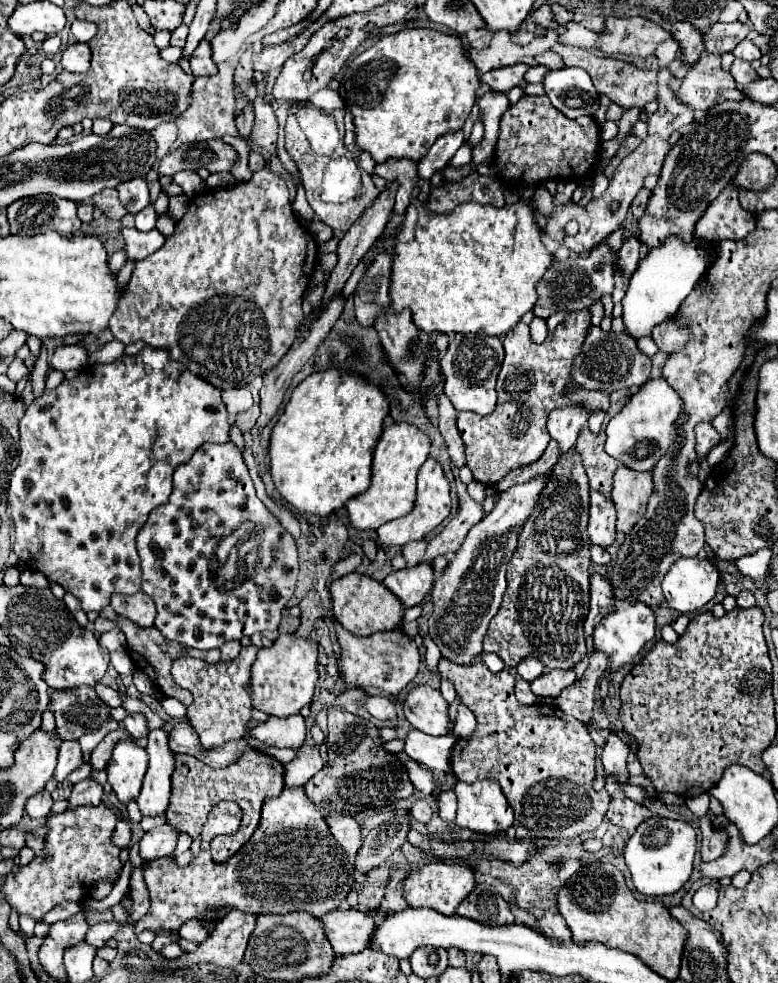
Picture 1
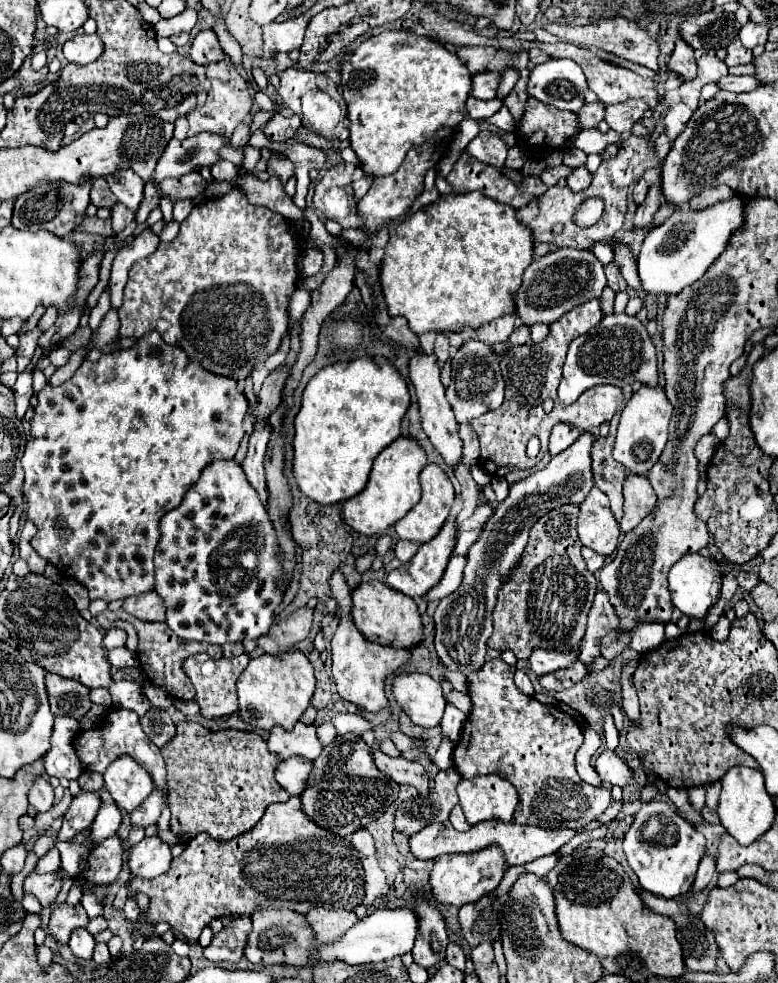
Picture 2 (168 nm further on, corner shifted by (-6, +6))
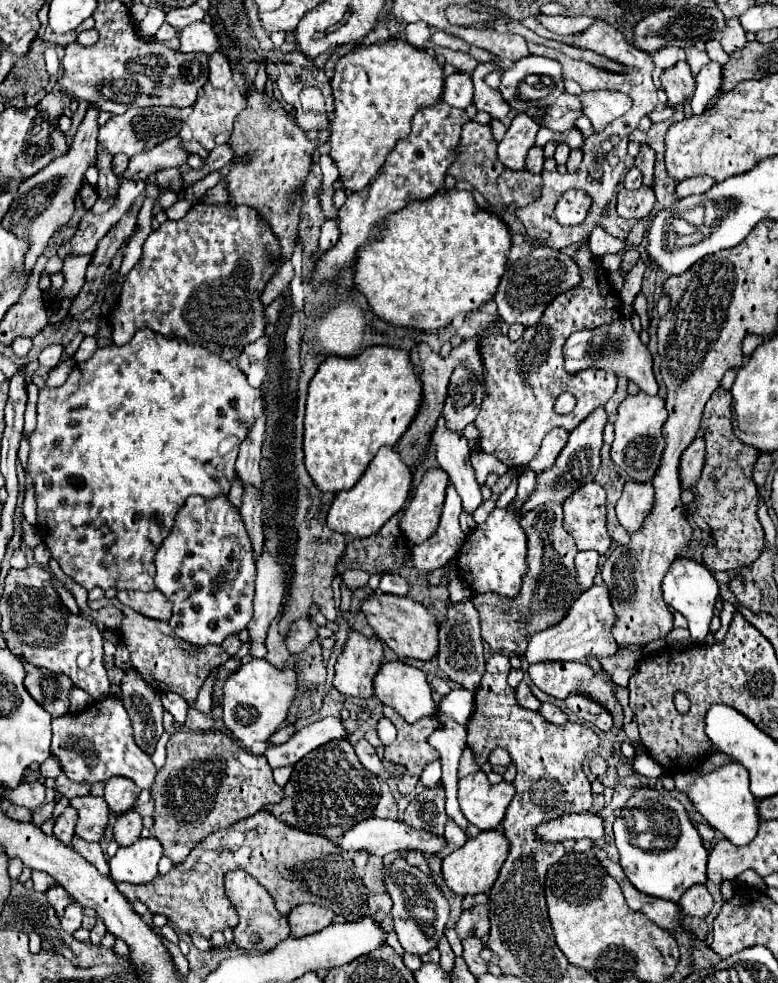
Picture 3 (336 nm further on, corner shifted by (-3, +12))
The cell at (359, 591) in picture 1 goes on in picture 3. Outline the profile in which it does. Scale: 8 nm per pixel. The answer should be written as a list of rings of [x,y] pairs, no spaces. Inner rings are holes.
[[[371,592],[369,598],[363,600],[361,612],[367,616],[369,626],[373,628],[375,636],[381,638],[397,656],[401,658],[415,658],[415,660],[431,660],[437,654],[437,622],[429,610],[411,600],[409,596],[395,596],[395,594],[377,594]]]

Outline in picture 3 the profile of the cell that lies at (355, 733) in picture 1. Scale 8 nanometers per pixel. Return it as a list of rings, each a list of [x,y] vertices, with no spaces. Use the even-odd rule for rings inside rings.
[[[331,740],[295,764],[293,776],[283,790],[285,798],[279,804],[269,806],[269,812],[289,826],[327,836],[337,842],[349,828],[353,828],[353,824],[371,818],[381,796],[381,780],[359,762],[349,740]]]

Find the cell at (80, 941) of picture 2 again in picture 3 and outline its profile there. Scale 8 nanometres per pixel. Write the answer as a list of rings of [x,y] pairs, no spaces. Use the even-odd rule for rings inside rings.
[[[71,904],[69,908],[65,908],[65,916],[61,918],[61,928],[67,934],[73,934],[75,930],[81,928],[81,918],[83,918],[81,910],[83,910],[81,904]]]

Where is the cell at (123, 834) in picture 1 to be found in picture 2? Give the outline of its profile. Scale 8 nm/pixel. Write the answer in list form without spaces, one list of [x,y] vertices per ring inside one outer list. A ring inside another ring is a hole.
[[[118,836],[104,840],[88,854],[88,870],[84,876],[92,884],[112,884],[124,862],[124,842]]]

